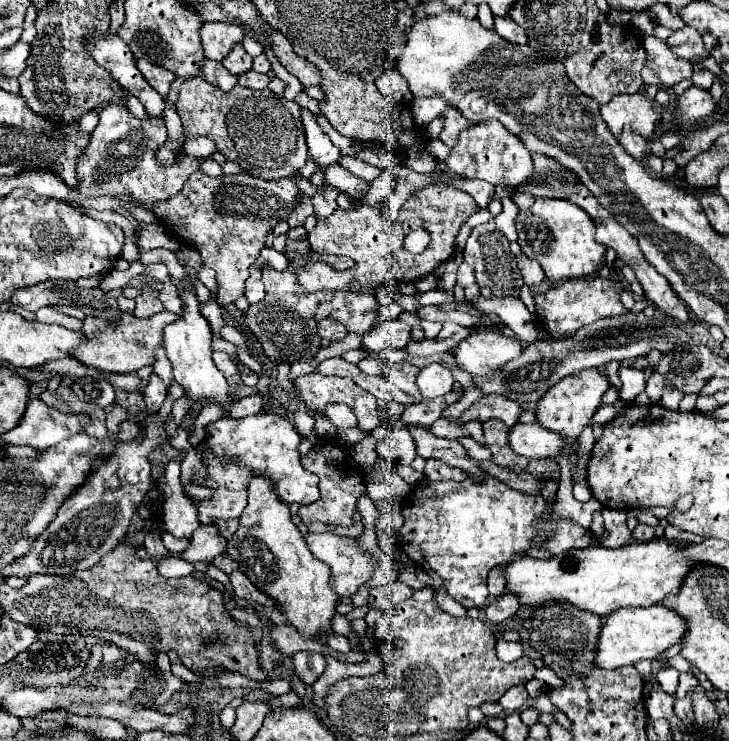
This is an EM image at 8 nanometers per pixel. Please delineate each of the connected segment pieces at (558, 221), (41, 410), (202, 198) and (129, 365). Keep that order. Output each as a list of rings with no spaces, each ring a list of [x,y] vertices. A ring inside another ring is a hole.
[[[537,197],[529,209],[519,211],[515,225],[519,233],[517,243],[521,245],[521,251],[529,259],[539,261],[551,283],[595,275],[599,265],[603,263],[607,249],[593,239],[595,235],[593,219],[583,209],[577,209],[577,205],[565,199]]]
[[[31,399],[17,427],[3,433],[1,441],[9,445],[27,445],[41,451],[57,445],[65,437],[81,433],[87,423],[89,417],[85,415],[65,415],[47,407],[41,399]]]
[[[195,171],[177,197],[163,201],[157,209],[149,211],[153,211],[183,245],[193,247],[203,255],[203,265],[217,273],[217,303],[225,307],[243,295],[249,267],[265,247],[267,233],[279,221],[287,219],[297,193],[299,189],[293,179],[263,181],[249,175],[209,177],[203,171]]]
[[[161,311],[149,319],[139,319],[133,313],[123,313],[121,319],[113,323],[97,317],[87,317],[81,327],[83,341],[71,351],[71,357],[103,373],[135,373],[145,365],[153,365],[155,347],[163,343],[163,327],[175,319],[177,315],[169,311]]]

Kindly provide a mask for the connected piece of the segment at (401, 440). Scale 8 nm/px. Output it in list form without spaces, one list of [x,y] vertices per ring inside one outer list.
[[[393,429],[383,441],[379,441],[375,445],[375,451],[391,462],[397,461],[399,458],[401,464],[410,465],[417,457],[415,453],[415,441],[411,437],[411,433],[407,429]]]

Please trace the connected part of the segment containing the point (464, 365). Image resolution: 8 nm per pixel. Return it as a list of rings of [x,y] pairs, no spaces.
[[[485,329],[465,337],[453,349],[453,355],[461,369],[477,375],[483,369],[499,369],[507,361],[519,357],[521,349],[519,341],[513,341],[495,329]]]

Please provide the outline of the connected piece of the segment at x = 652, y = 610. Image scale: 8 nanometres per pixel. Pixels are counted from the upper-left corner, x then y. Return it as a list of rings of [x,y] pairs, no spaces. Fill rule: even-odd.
[[[653,605],[649,609],[619,609],[617,613],[605,617],[605,625],[601,627],[601,641],[597,645],[597,665],[601,665],[603,669],[617,669],[623,665],[635,665],[641,659],[655,659],[657,655],[679,643],[685,637],[685,633],[687,633],[685,619],[665,605]]]

